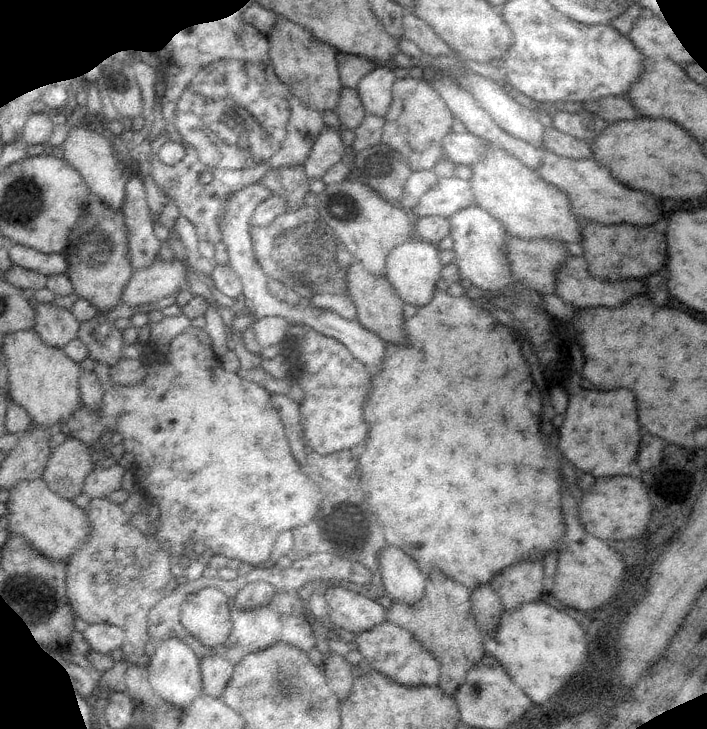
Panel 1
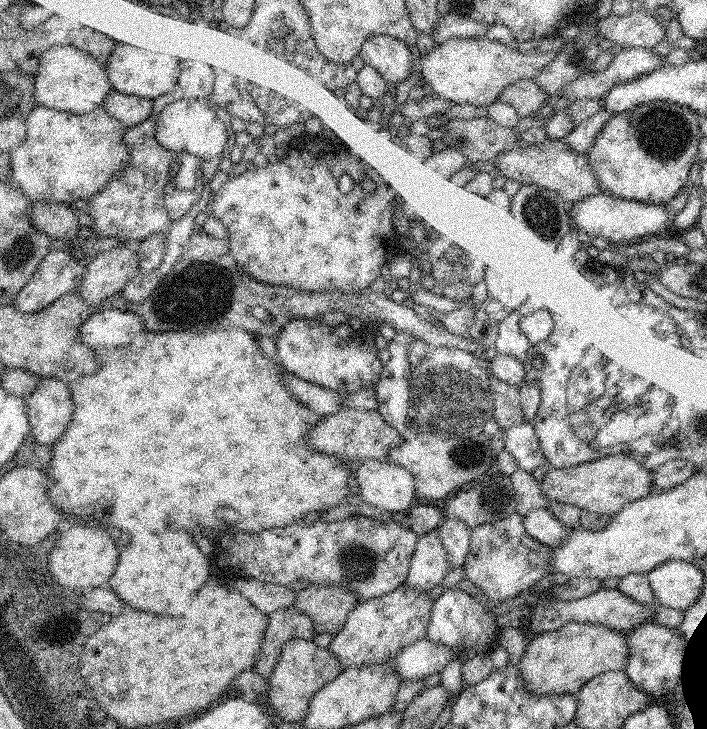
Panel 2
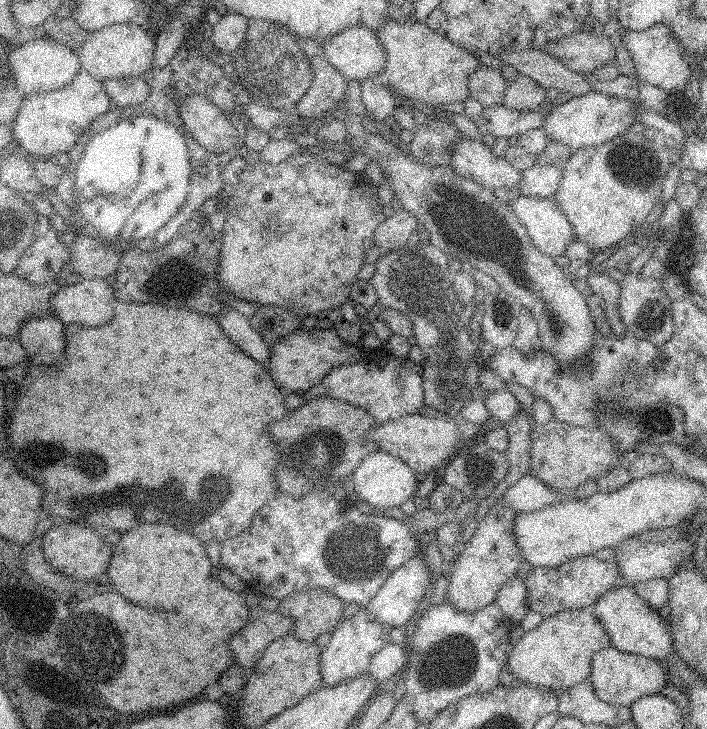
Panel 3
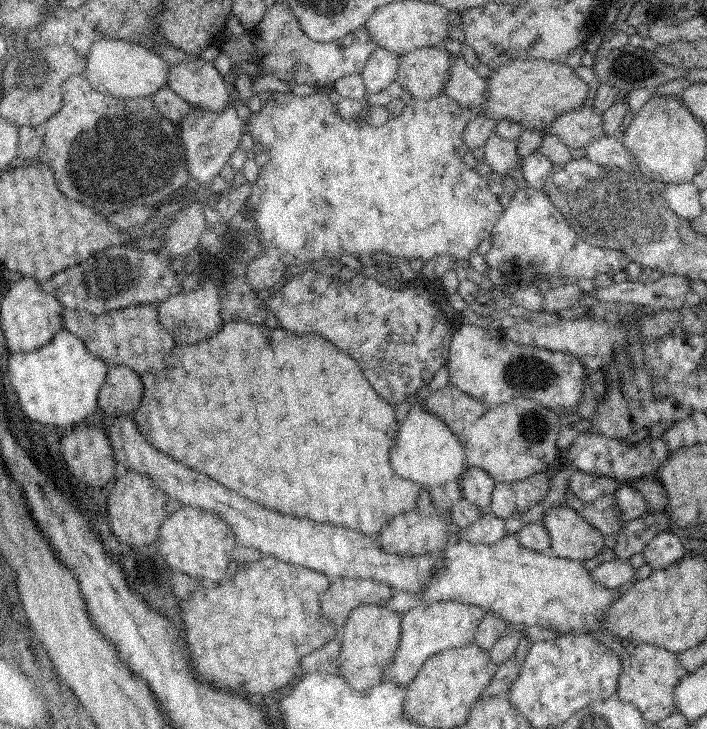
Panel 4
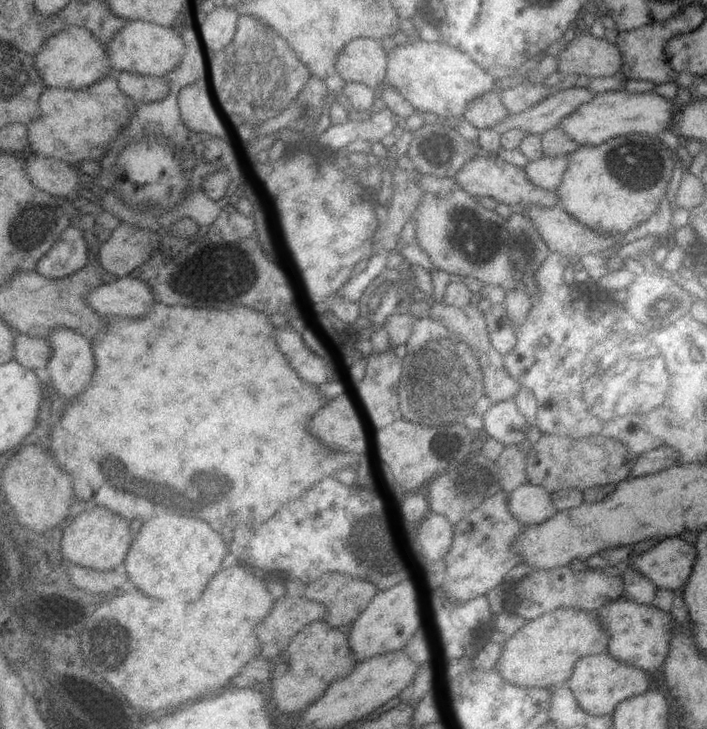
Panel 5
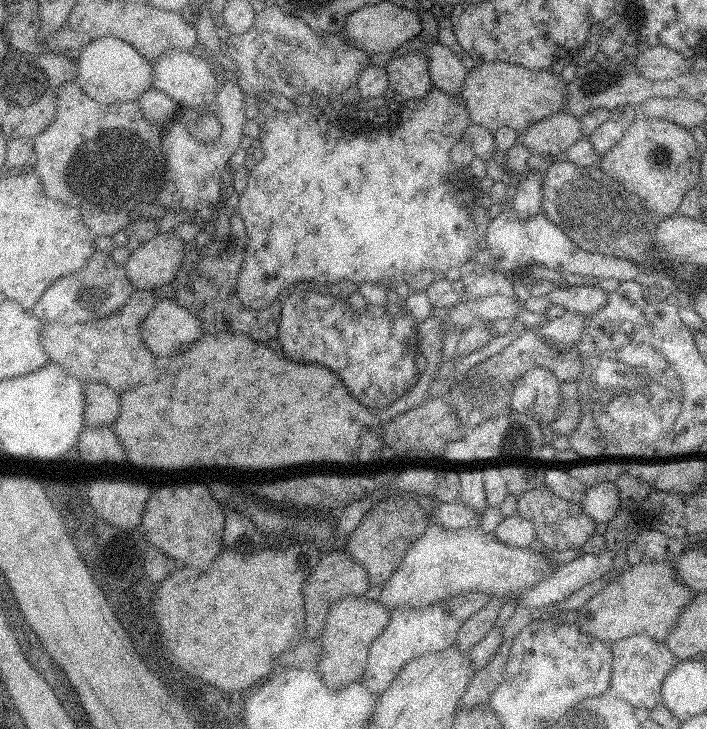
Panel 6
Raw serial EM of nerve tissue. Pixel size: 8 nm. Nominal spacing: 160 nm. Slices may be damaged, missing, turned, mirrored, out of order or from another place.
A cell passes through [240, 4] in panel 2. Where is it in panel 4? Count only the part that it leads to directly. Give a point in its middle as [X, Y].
[250, 7]

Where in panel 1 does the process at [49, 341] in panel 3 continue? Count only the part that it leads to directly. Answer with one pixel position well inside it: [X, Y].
[526, 580]

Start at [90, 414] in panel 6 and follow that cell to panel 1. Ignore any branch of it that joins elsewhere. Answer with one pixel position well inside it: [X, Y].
[487, 607]

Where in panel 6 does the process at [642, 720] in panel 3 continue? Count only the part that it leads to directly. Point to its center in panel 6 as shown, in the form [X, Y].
[687, 693]

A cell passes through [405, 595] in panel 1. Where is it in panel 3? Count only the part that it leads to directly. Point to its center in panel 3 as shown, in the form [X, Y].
[92, 302]

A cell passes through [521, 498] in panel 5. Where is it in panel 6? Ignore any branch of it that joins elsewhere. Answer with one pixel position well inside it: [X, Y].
[600, 502]

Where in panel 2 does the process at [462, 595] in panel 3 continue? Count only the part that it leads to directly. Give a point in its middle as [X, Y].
[503, 559]

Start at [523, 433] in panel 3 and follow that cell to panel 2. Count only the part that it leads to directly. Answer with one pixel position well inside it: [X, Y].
[529, 497]

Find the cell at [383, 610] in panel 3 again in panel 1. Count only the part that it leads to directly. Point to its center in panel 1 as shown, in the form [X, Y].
[451, 196]

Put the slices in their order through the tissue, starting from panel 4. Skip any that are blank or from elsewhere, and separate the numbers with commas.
4, 6, 1, 2, 5, 3

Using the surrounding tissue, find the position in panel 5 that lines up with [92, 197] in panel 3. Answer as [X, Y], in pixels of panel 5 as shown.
[108, 191]

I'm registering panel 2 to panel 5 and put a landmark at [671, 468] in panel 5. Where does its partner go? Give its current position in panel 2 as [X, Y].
[666, 489]

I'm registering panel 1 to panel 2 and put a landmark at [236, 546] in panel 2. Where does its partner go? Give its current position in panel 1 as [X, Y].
[553, 382]

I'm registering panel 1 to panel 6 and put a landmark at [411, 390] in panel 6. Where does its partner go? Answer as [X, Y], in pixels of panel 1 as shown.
[332, 311]

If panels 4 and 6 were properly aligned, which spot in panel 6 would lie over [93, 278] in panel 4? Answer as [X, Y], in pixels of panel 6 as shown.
[93, 296]

